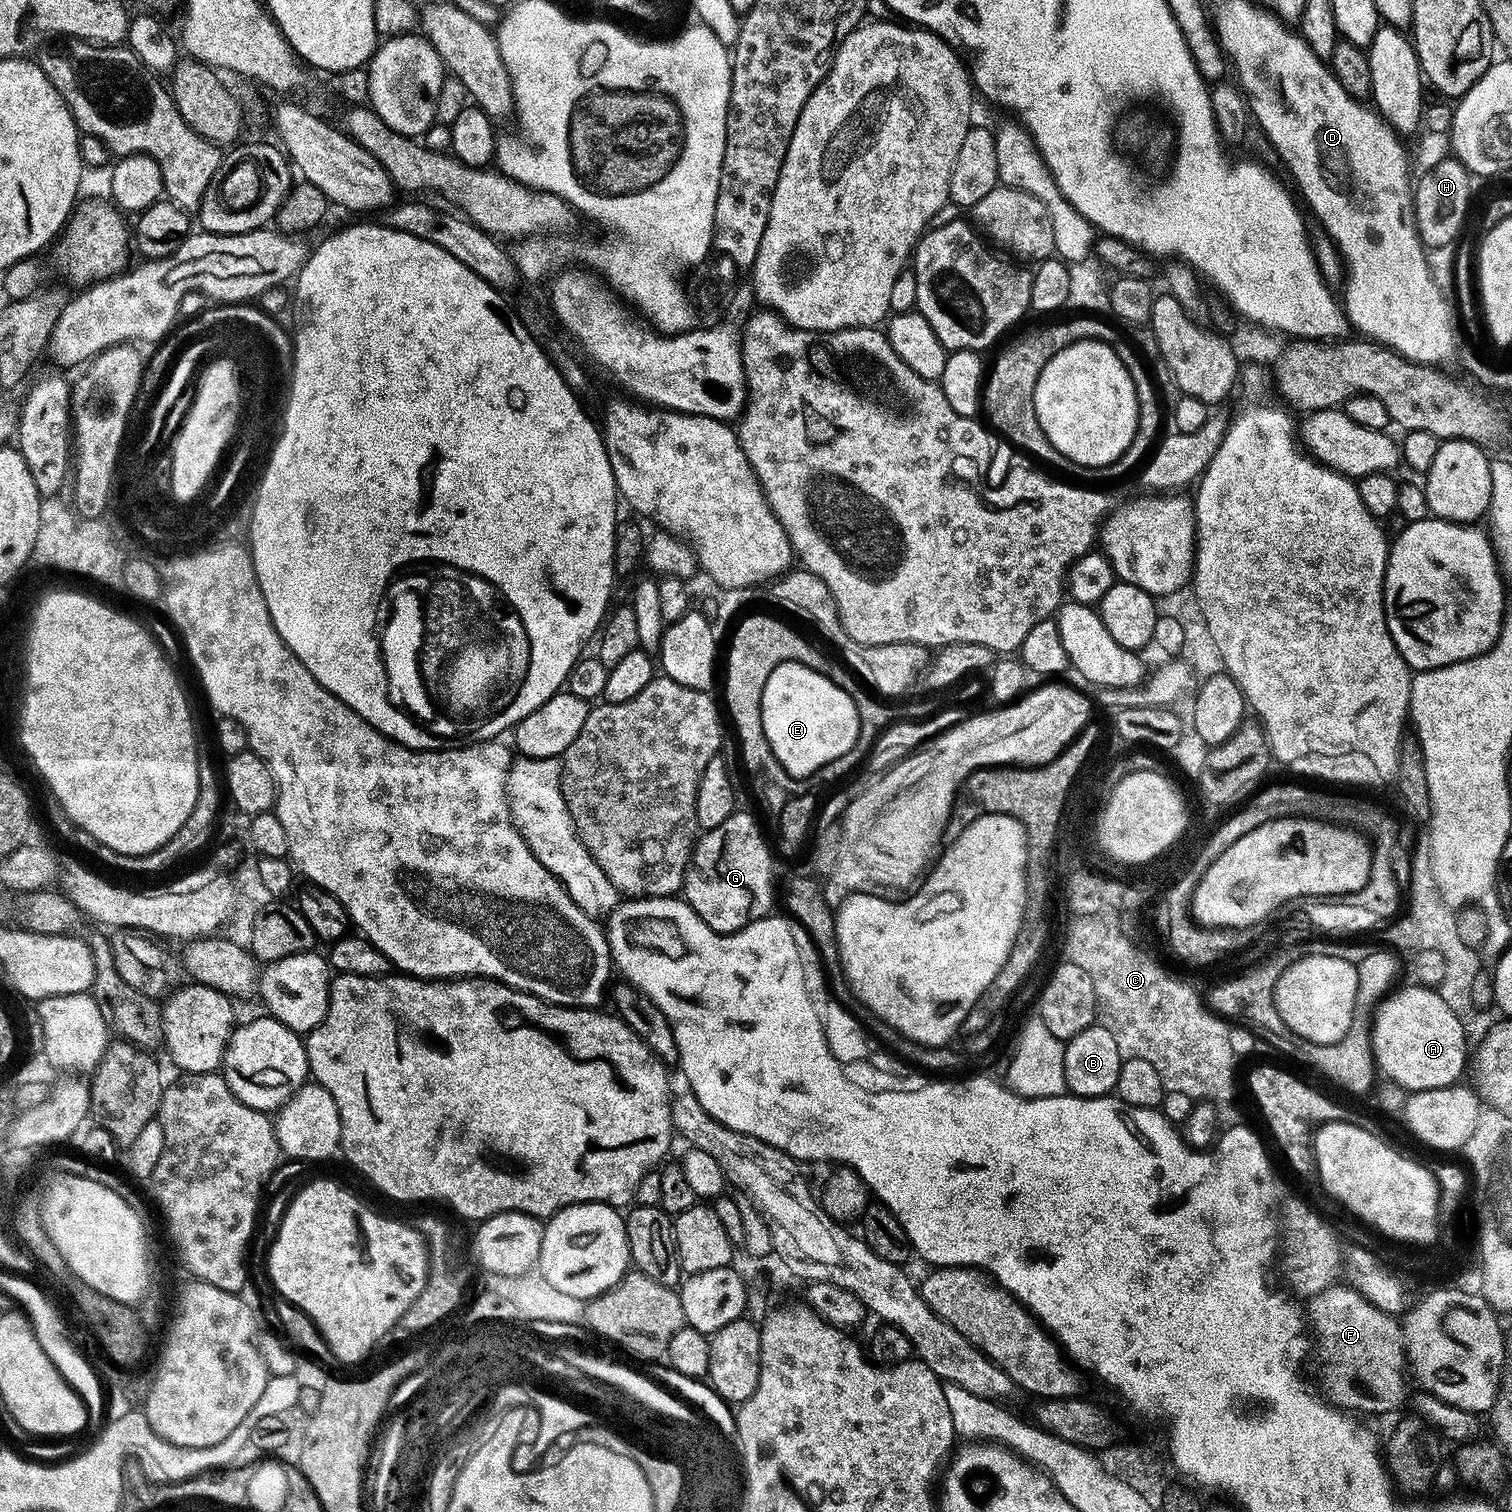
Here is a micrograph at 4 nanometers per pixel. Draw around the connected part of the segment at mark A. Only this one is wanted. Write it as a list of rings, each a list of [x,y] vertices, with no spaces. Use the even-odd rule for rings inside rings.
[[[1415,987],[1404,988],[1401,992],[1396,990],[1385,996],[1380,1001],[1370,1029],[1372,1052],[1379,1071],[1400,1083],[1409,1093],[1445,1088],[1457,1083],[1463,1077],[1460,1076],[1463,1072],[1465,1075],[1466,1061],[1470,1056],[1470,1047],[1464,1037],[1459,1015],[1443,1000],[1435,987]]]

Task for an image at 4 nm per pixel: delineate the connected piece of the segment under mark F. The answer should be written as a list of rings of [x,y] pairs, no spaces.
[[[1337,1282],[1316,1293],[1309,1304],[1312,1305],[1306,1308],[1306,1316],[1311,1331],[1312,1328],[1316,1331],[1316,1352],[1320,1355],[1320,1376],[1324,1379],[1323,1391],[1327,1399],[1345,1410],[1355,1410],[1357,1413],[1394,1411],[1408,1392],[1409,1373],[1406,1371],[1401,1321],[1395,1315],[1384,1313],[1371,1305],[1361,1292],[1344,1282]]]

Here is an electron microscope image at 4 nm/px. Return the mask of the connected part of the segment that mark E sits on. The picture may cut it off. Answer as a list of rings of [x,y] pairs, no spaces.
[[[788,660],[771,672],[764,684],[761,710],[770,750],[774,750],[778,762],[782,762],[794,780],[814,780],[831,768],[837,768],[856,749],[860,719],[854,702],[850,702],[848,695],[833,680],[803,660]]]

